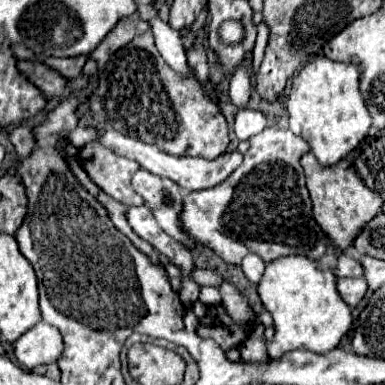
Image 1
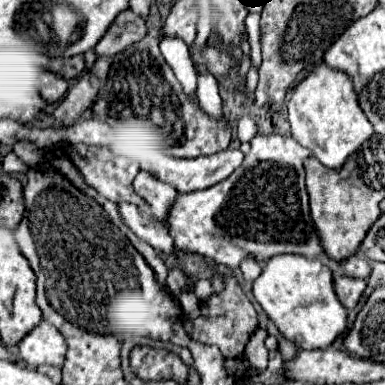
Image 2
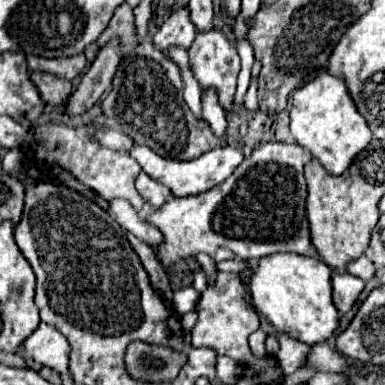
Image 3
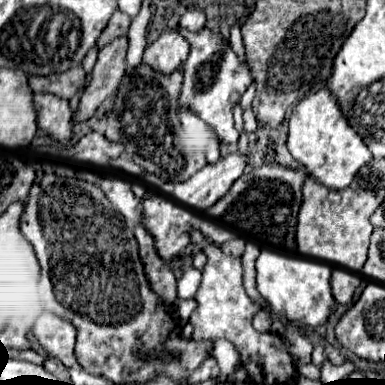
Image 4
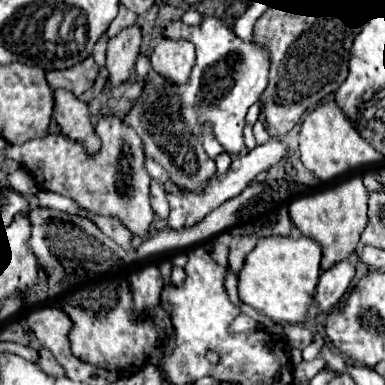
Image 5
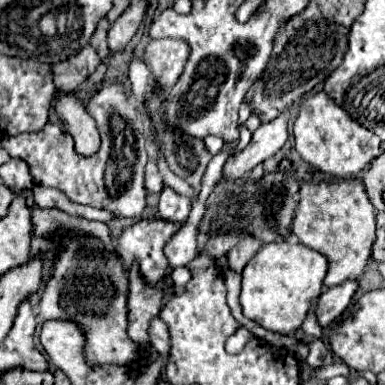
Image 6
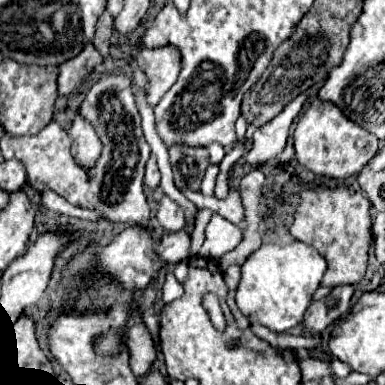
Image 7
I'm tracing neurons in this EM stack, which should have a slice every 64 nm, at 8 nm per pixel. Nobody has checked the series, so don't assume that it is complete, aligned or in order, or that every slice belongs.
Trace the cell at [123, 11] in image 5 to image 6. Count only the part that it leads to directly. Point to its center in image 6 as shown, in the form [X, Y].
[120, 4]

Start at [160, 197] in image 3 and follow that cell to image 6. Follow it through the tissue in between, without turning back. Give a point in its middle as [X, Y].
[154, 182]

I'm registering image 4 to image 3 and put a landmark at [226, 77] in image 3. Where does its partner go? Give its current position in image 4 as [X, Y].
[222, 88]

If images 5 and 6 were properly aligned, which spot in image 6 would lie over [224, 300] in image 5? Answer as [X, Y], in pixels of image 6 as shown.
[229, 312]

